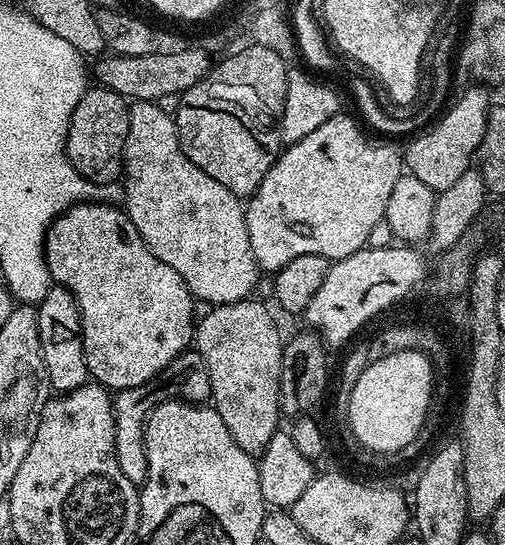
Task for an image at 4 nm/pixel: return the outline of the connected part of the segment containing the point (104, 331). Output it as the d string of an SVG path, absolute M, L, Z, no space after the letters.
M94 203L74 204L51 222L46 231L46 265L51 281L59 288L67 288L78 303L87 373L103 388L121 390L163 375L171 362L191 347L196 301L184 278L148 250L144 238L140 238L140 230L132 226L121 207Z

